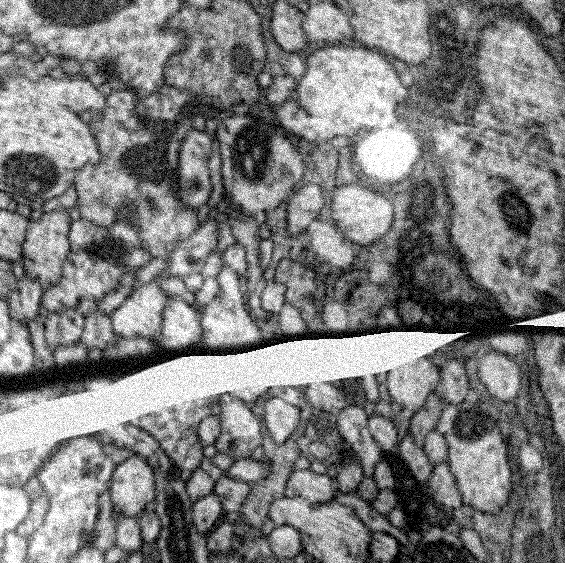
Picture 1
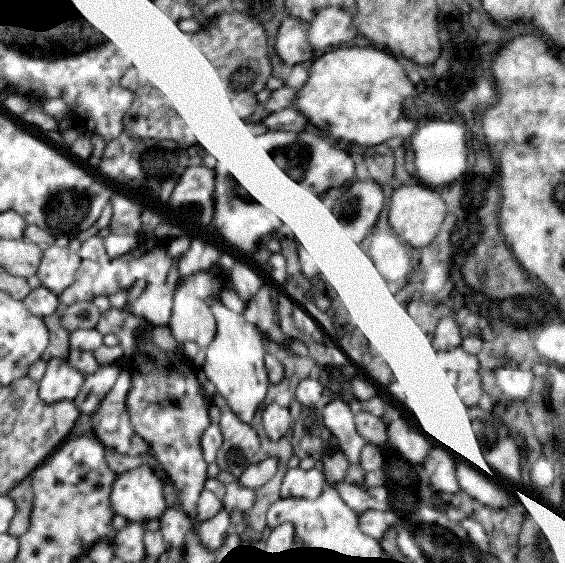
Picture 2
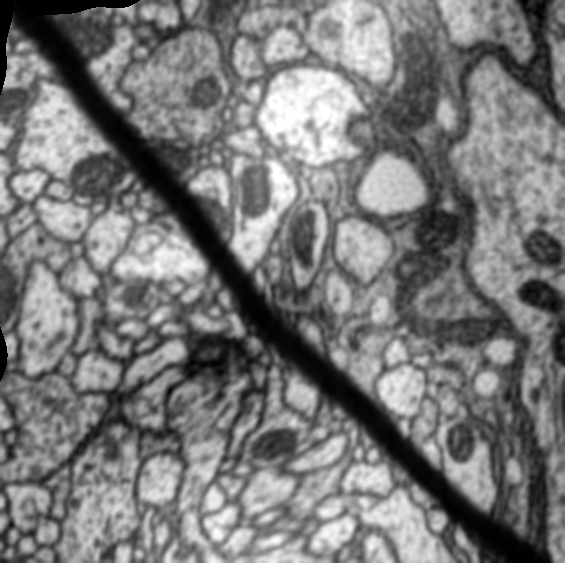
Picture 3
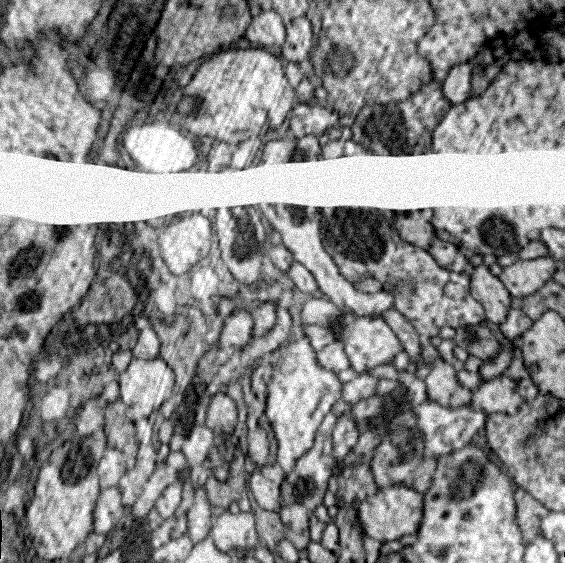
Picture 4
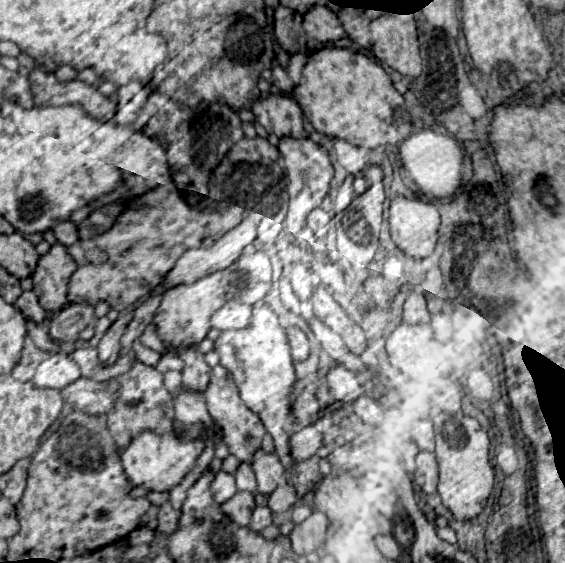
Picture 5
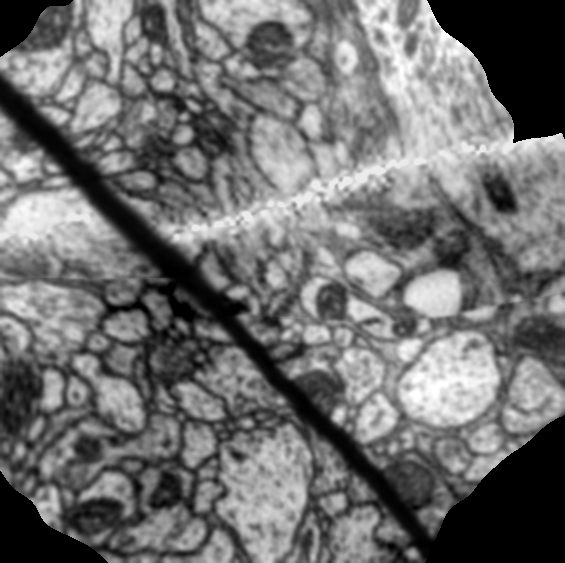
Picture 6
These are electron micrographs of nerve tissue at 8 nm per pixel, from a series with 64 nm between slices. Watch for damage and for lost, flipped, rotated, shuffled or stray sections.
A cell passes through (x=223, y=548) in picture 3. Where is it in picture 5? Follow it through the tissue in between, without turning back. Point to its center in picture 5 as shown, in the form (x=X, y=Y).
(x=260, y=519)

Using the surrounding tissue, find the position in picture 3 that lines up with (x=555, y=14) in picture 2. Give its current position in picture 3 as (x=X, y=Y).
(x=515, y=23)

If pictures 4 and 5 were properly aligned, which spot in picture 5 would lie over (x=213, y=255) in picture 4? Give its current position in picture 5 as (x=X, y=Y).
(x=385, y=236)

